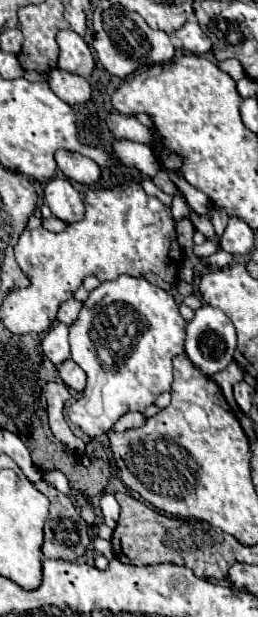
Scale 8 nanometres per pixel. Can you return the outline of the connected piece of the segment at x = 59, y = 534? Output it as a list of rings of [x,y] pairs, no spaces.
[[[40,479],[36,481],[36,487],[50,499],[48,527],[54,535],[54,541],[42,545],[42,553],[50,559],[80,559],[90,543],[86,521],[78,515],[70,497],[60,493],[52,483]]]

